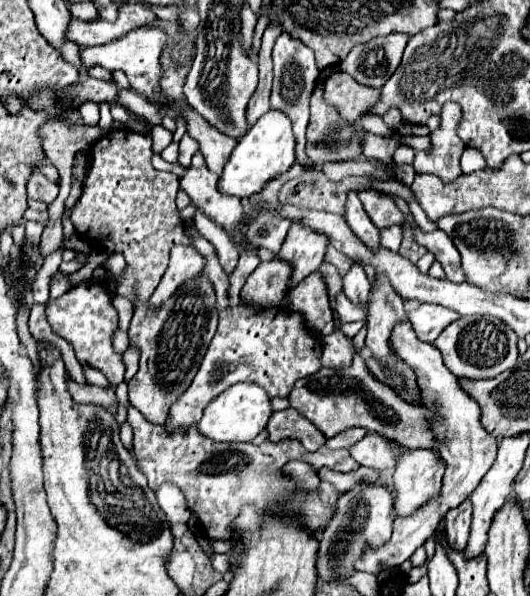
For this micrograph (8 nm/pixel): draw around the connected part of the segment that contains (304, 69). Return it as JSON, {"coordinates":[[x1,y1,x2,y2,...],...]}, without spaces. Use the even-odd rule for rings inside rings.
{"coordinates":[[281,33,275,47,273,47,273,63,275,63,275,79,273,79,273,93,271,93,271,107,287,113,287,117,293,123,293,133,295,133,295,153,297,153,297,163,303,165,305,169,317,169,315,163,305,153,305,129,309,121,309,99,315,89,315,81,319,77,319,69,315,65,313,53,307,45,301,41,291,39,287,33]]}

